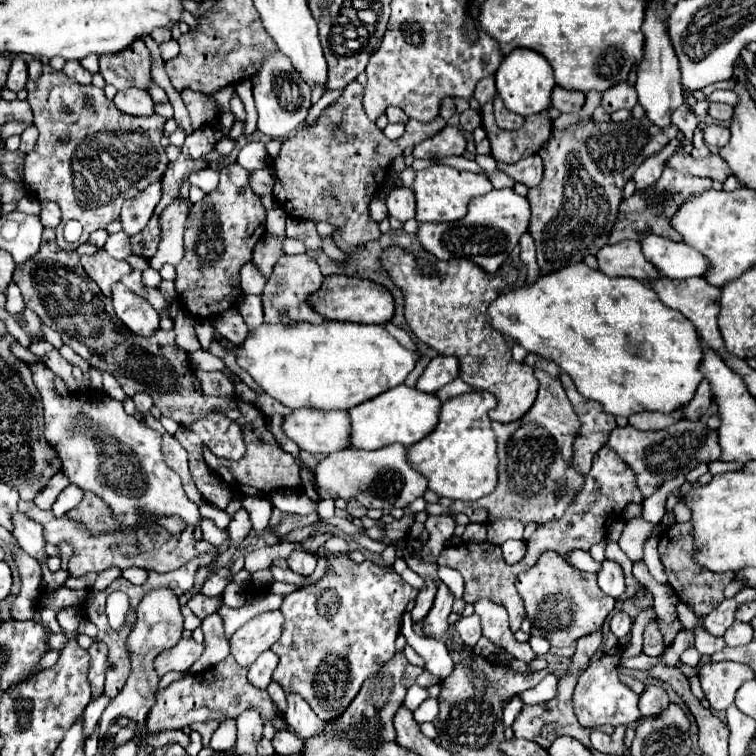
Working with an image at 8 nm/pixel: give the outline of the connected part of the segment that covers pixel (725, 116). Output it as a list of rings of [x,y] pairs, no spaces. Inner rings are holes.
[[[709,103],[707,107],[707,115],[719,123],[727,123],[731,121],[731,115],[733,115],[733,105],[727,105],[727,103]]]

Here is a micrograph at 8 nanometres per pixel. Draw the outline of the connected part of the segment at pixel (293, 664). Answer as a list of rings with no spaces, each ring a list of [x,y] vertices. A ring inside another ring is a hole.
[[[329,555],[327,561],[329,569],[317,583],[285,597],[281,605],[285,615],[283,635],[277,643],[273,643],[271,651],[279,655],[273,681],[279,683],[285,693],[301,695],[319,719],[333,721],[355,699],[363,681],[377,673],[379,667],[395,655],[395,639],[401,627],[401,615],[405,613],[407,603],[417,597],[417,591],[411,589],[411,585],[407,585],[393,569],[379,567],[371,561],[353,563],[345,555]]]

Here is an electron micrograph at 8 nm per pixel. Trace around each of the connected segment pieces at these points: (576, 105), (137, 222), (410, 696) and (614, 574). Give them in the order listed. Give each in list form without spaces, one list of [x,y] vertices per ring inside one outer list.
[[[555,87],[553,89],[553,97],[551,97],[553,107],[557,107],[561,113],[573,113],[573,111],[581,111],[581,107],[585,105],[585,93],[575,93],[563,87]]]
[[[161,181],[149,185],[143,193],[139,193],[133,199],[127,199],[121,207],[121,223],[123,223],[123,231],[133,237],[135,233],[139,233],[151,219],[153,209],[157,207],[161,199]]]
[[[413,685],[409,691],[407,691],[407,695],[405,695],[405,701],[403,701],[403,705],[409,709],[409,711],[415,711],[425,699],[429,697],[429,691],[425,689],[425,687],[421,687],[421,685]]]
[[[605,559],[603,569],[599,571],[599,587],[603,589],[603,593],[607,593],[607,595],[617,599],[625,591],[625,581],[623,581],[621,567],[615,565],[613,561]]]

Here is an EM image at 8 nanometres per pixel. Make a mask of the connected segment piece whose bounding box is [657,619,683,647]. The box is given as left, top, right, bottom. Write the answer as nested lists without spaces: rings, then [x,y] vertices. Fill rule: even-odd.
[[[657,619],[657,625],[659,625],[659,631],[661,631],[661,635],[663,635],[663,639],[665,639],[665,647],[669,647],[673,641],[675,641],[675,635],[683,629],[681,627],[681,623],[675,619],[671,625],[667,625],[667,623],[663,623],[663,621],[659,621]]]

